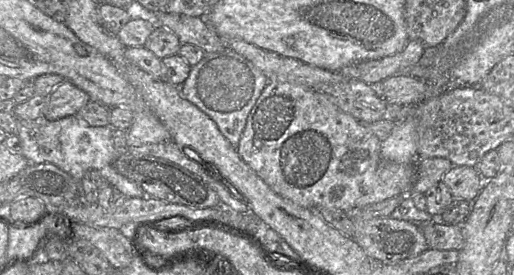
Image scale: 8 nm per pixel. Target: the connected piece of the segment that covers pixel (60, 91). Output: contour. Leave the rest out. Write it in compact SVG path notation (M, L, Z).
M64 80L46 97L46 107L44 108L43 116L49 121L77 115L91 100L86 92L69 80Z

